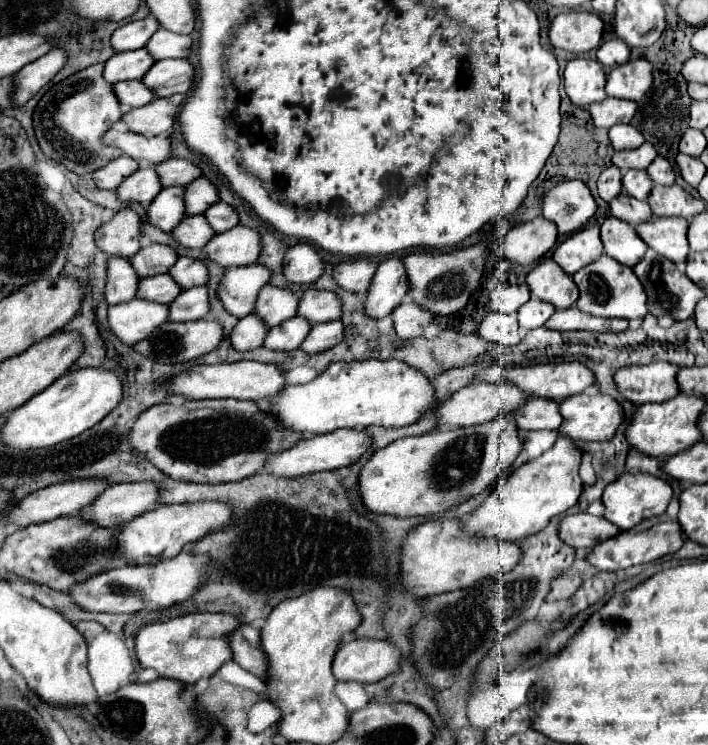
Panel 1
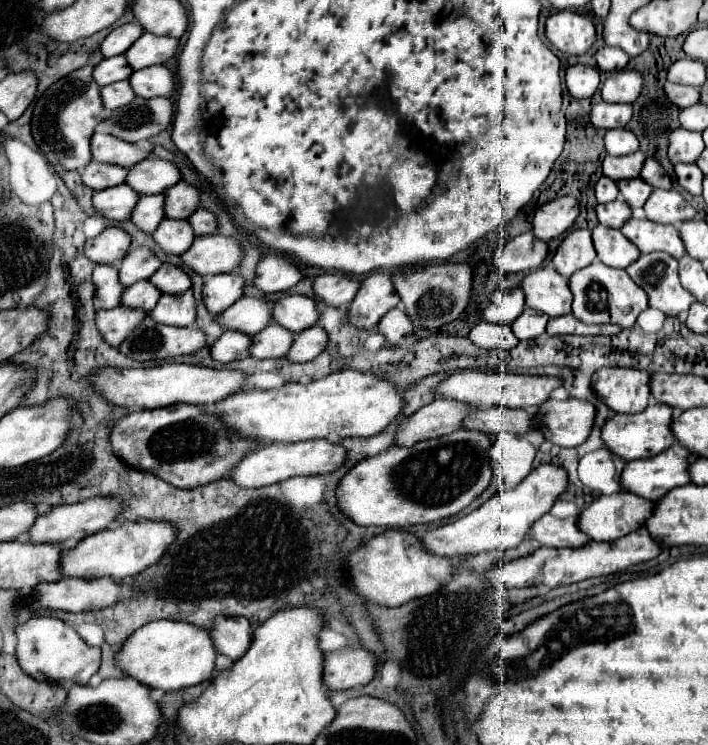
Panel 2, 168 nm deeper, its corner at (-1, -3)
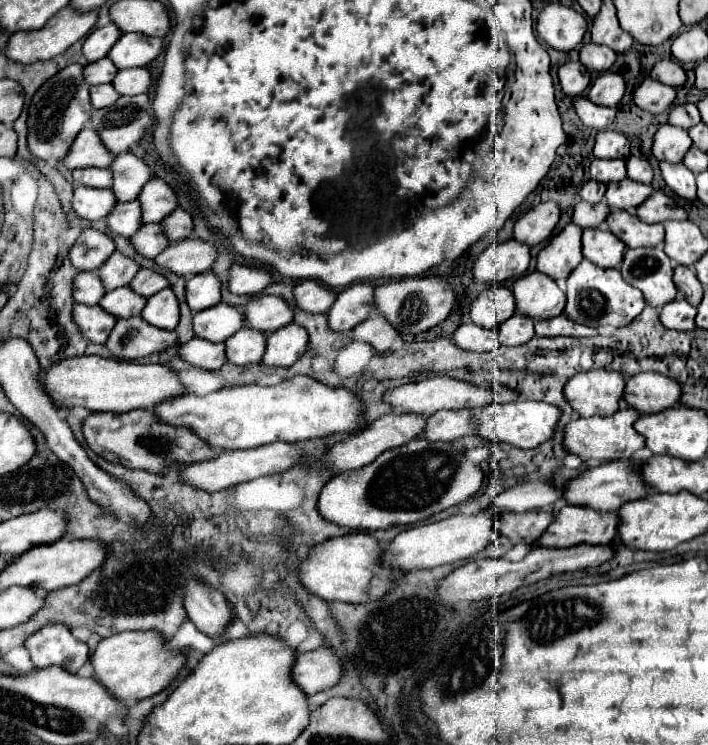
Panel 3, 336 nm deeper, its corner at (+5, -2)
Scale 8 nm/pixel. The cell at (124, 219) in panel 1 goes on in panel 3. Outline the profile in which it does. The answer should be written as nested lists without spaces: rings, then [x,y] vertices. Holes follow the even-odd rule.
[[[87,228],[81,232],[77,242],[73,244],[69,258],[71,258],[71,264],[79,272],[83,272],[83,270],[101,268],[101,264],[105,264],[105,260],[113,252],[115,252],[115,242],[107,234],[95,228]]]

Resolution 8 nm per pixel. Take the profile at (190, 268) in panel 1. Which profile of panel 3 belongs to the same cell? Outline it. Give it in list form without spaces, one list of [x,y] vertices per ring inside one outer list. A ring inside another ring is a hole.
[[[141,268],[141,270],[137,272],[137,276],[131,280],[129,286],[131,286],[137,294],[149,298],[149,296],[153,296],[153,294],[159,292],[159,290],[169,288],[171,284],[169,284],[169,280],[167,280],[163,274],[153,272],[153,270],[149,270],[149,268]]]

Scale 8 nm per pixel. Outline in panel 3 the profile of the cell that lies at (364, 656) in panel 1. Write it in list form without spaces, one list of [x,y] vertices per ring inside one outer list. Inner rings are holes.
[[[333,648],[299,654],[293,664],[293,680],[307,696],[333,688],[341,678],[343,664]]]

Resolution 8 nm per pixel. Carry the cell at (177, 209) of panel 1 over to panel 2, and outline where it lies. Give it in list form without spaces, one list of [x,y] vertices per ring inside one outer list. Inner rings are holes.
[[[143,195],[139,197],[131,221],[135,223],[137,229],[145,233],[153,233],[163,219],[163,195]]]

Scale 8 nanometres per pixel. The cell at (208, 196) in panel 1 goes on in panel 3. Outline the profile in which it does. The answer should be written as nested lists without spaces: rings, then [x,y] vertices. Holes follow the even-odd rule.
[[[153,178],[145,184],[145,188],[139,194],[139,202],[145,224],[165,220],[165,216],[169,216],[179,206],[173,188],[161,178]]]

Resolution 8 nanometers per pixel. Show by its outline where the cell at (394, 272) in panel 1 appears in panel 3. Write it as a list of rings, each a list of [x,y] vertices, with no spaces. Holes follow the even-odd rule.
[[[357,282],[337,294],[337,300],[327,314],[329,328],[335,332],[349,332],[361,324],[361,320],[367,320],[375,312],[373,288],[375,286],[369,282]]]

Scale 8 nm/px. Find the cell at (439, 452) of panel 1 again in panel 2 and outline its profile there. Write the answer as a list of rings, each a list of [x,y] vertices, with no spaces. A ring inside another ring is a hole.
[[[457,429],[447,437],[415,443],[413,447],[391,445],[387,451],[359,461],[335,491],[337,505],[357,525],[405,527],[433,523],[457,515],[479,497],[493,479],[489,465],[489,435]]]

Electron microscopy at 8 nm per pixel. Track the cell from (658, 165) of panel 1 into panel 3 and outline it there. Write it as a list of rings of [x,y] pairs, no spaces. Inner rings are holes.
[[[629,156],[627,158],[627,176],[631,180],[641,182],[641,184],[651,184],[651,180],[653,180],[653,168],[651,168],[651,164],[647,160]]]

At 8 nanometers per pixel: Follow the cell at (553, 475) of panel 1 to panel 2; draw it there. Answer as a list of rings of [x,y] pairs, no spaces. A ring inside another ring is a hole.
[[[541,465],[533,473],[529,473],[513,491],[495,493],[489,501],[485,501],[479,509],[471,511],[465,517],[459,517],[447,525],[437,529],[429,529],[423,533],[423,547],[439,557],[467,557],[483,551],[505,551],[517,547],[531,523],[535,523],[543,513],[547,513],[555,499],[567,487],[567,473],[555,465]]]

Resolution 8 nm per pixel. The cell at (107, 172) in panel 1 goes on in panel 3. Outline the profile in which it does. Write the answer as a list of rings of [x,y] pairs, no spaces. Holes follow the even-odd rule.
[[[77,168],[73,170],[75,184],[91,188],[111,188],[113,174],[109,168]]]

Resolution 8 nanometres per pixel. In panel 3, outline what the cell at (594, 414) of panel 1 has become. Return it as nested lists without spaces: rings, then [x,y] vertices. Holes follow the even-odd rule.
[[[515,400],[509,404],[501,404],[501,402],[493,402],[485,408],[477,408],[475,412],[475,420],[477,420],[477,434],[491,440],[491,442],[507,442],[513,444],[517,448],[537,448],[541,446],[545,440],[549,440],[549,436],[553,436],[555,428],[557,428],[557,420],[561,420],[563,410],[547,404],[547,402],[537,402],[537,400]]]

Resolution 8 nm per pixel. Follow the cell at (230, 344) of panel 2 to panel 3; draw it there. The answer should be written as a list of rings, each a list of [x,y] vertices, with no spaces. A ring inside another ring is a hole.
[[[193,338],[187,344],[183,344],[179,354],[183,360],[203,370],[219,370],[227,362],[223,342],[209,342],[201,338]]]

